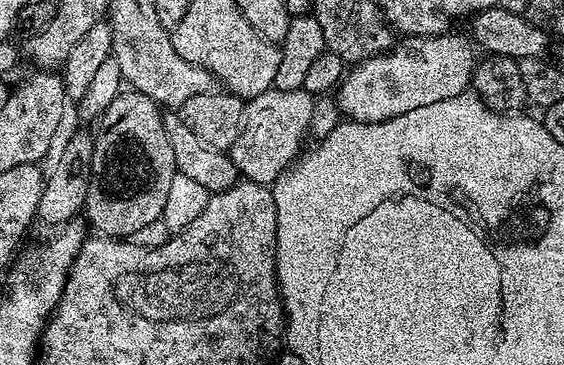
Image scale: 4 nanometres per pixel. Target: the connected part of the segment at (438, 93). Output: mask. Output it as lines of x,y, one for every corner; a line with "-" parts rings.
451,32
407,35
400,40
403,41
400,45
398,42
386,53
352,64
337,86
340,114
348,121
363,121
368,125
468,92
475,76
477,49
466,36
458,37

